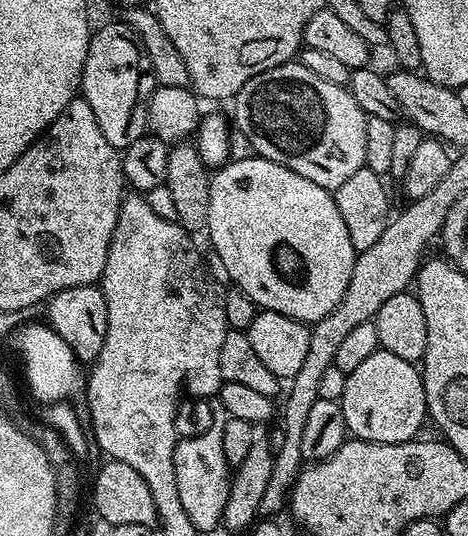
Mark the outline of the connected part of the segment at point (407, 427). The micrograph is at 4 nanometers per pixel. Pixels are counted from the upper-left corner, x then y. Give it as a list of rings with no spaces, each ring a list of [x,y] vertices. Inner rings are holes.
[[[383,349],[370,353],[370,357],[366,357],[366,361],[358,365],[358,369],[347,372],[346,389],[342,389],[342,397],[338,402],[346,417],[349,432],[355,438],[371,443],[409,443],[421,434],[420,426],[428,419],[421,368],[410,361],[402,361],[402,357],[394,357],[394,353]]]

